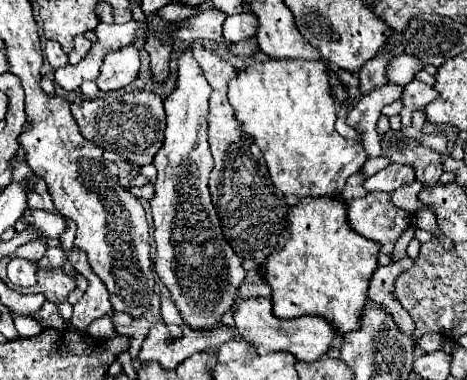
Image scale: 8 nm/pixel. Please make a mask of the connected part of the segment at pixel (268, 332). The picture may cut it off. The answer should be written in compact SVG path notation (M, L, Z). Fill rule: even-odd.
M247 298L237 300L233 306L233 318L239 336L251 344L257 354L269 354L269 352L291 352L301 362L315 362L327 354L333 340L337 338L335 328L319 316L303 316L293 320L279 320L273 316L271 310L271 298Z

